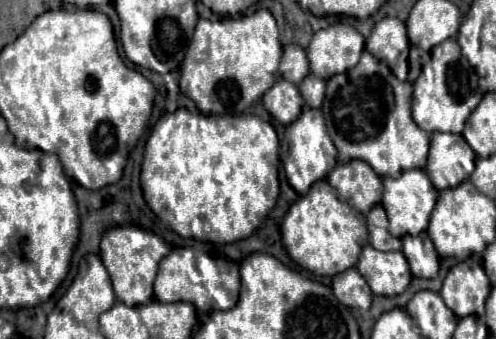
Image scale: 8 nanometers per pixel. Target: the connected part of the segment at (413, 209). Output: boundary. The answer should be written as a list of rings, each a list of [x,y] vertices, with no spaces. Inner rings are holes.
[[[410,169],[410,171],[404,171],[398,179],[384,177],[382,181],[384,181],[384,197],[377,205],[382,205],[382,209],[386,213],[388,233],[392,233],[396,239],[400,239],[400,245],[402,245],[404,235],[420,235],[428,227],[428,219],[436,205],[438,191],[422,169]]]

